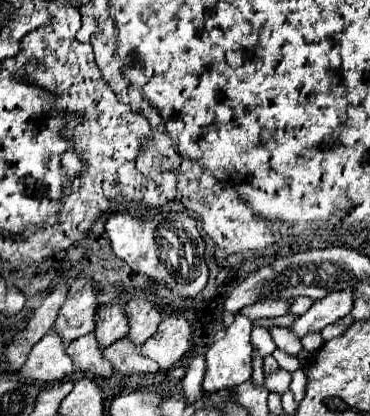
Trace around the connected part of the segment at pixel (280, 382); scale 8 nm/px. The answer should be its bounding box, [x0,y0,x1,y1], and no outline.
[265,368,291,394]

